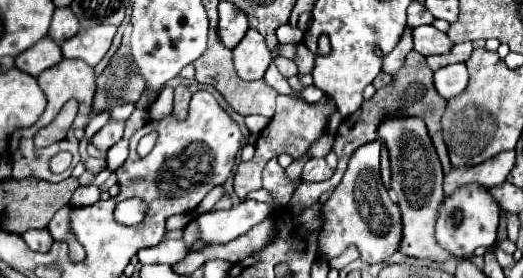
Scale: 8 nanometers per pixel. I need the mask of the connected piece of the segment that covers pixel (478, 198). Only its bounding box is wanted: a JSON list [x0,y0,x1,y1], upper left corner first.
[436,185,500,257]

